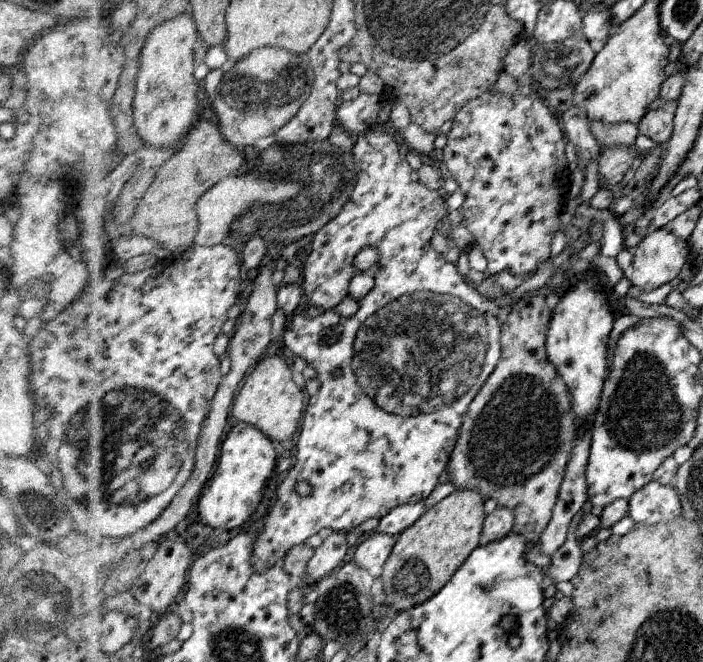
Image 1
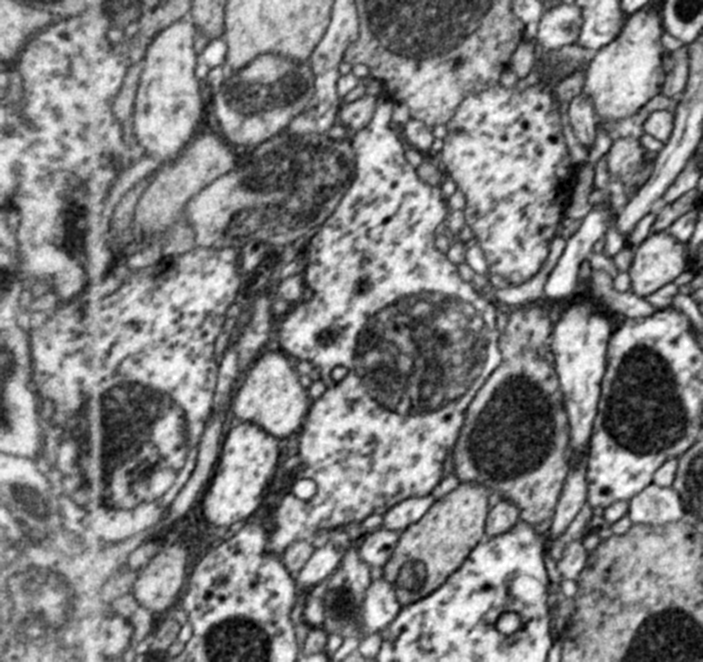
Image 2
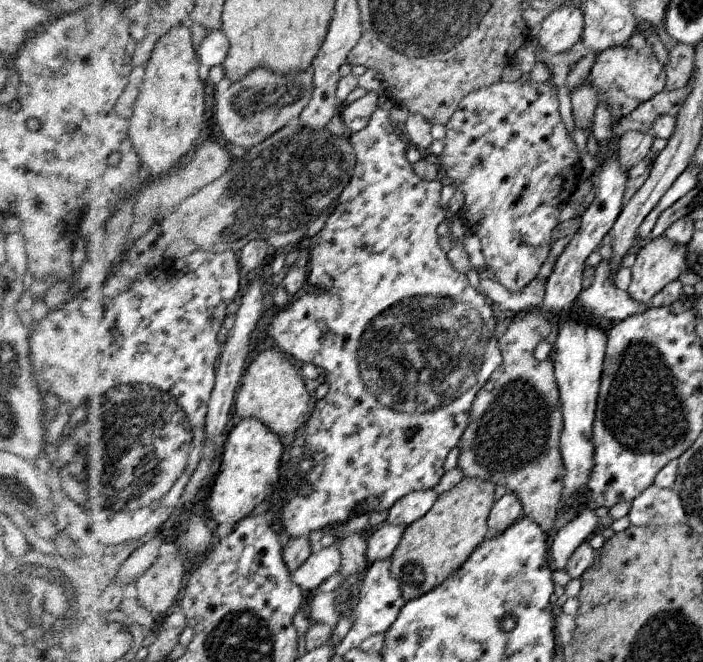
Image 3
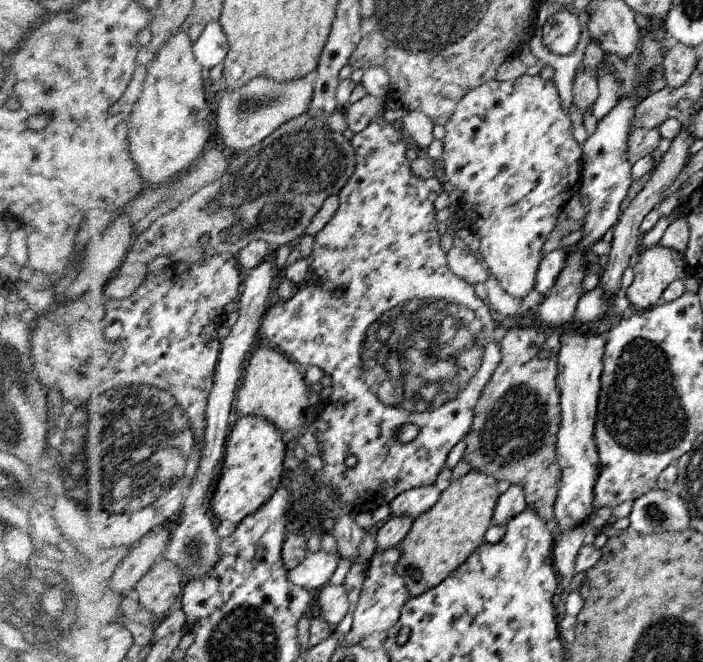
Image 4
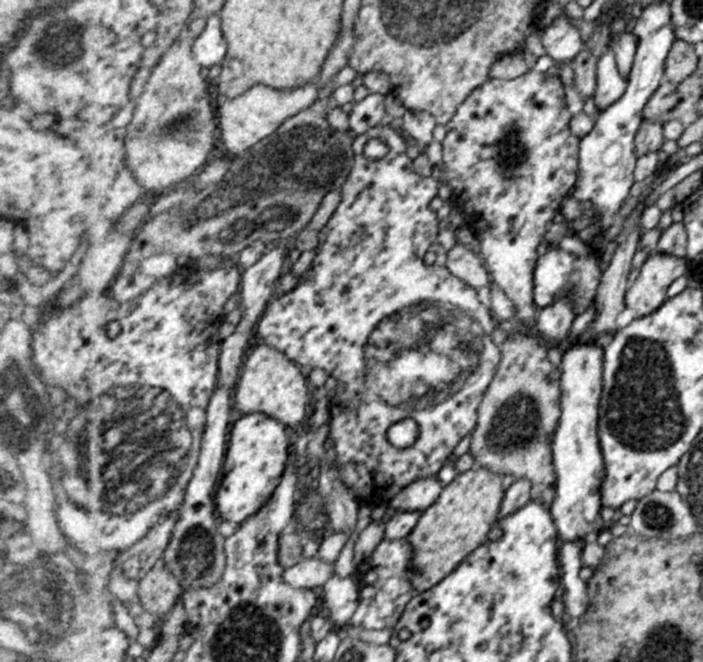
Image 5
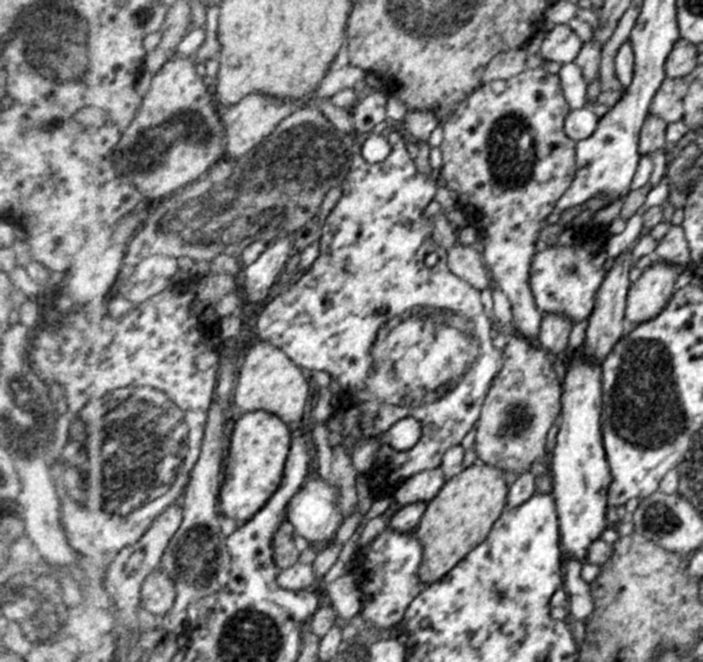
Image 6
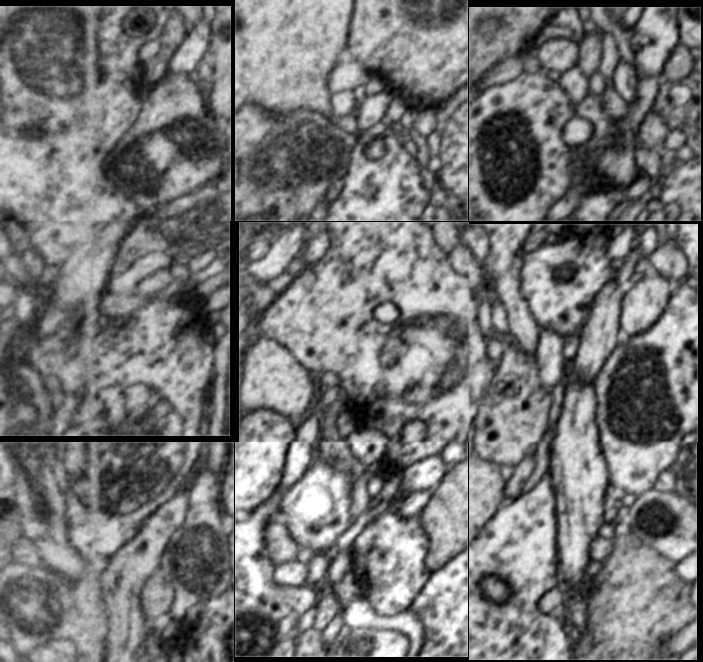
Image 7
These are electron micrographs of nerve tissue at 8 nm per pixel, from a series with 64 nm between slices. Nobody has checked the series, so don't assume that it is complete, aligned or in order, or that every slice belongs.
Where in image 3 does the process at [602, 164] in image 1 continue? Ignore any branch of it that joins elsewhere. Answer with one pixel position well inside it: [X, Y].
[637, 146]

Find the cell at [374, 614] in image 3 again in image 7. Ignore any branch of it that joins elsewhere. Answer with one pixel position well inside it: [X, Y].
[390, 557]

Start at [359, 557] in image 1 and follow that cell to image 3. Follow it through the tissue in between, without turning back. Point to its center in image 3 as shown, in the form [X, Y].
[383, 544]

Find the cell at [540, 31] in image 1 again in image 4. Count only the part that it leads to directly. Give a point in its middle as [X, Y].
[561, 34]

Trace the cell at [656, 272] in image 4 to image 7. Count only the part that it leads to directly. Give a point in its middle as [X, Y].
[644, 305]

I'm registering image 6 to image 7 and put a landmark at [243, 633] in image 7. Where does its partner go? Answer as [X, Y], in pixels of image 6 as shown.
[244, 639]

